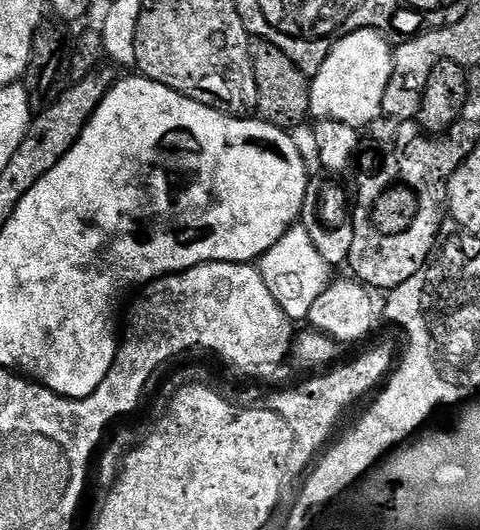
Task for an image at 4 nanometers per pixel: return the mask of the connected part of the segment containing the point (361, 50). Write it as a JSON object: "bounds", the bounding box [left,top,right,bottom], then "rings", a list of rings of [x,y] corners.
{"bounds":[309,29,394,131],"rings":[[[357,29],[343,40],[337,41],[335,47],[324,54],[325,62],[318,67],[317,74],[312,74],[309,87],[311,91],[310,114],[323,121],[338,121],[341,125],[355,127],[358,131],[364,130],[364,125],[365,128],[372,126],[373,122],[381,116],[383,95],[387,91],[387,83],[391,83],[393,50],[394,47],[381,42],[376,29]]]}

